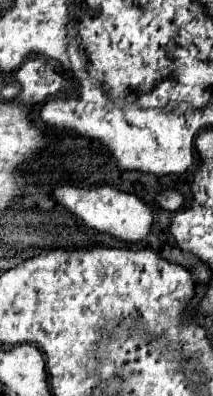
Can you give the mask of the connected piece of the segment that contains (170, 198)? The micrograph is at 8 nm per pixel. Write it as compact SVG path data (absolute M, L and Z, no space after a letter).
M167 190L167 192L159 194L155 198L155 202L165 210L179 210L183 206L183 202L185 202L185 196L181 192L177 192L177 190Z

